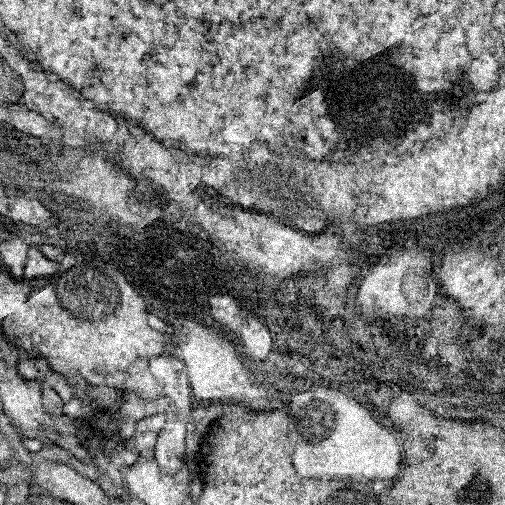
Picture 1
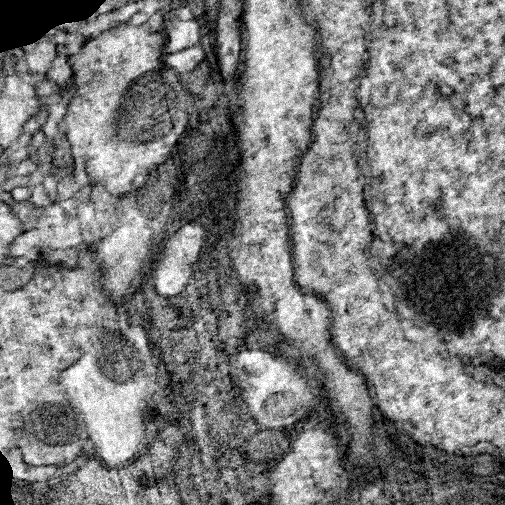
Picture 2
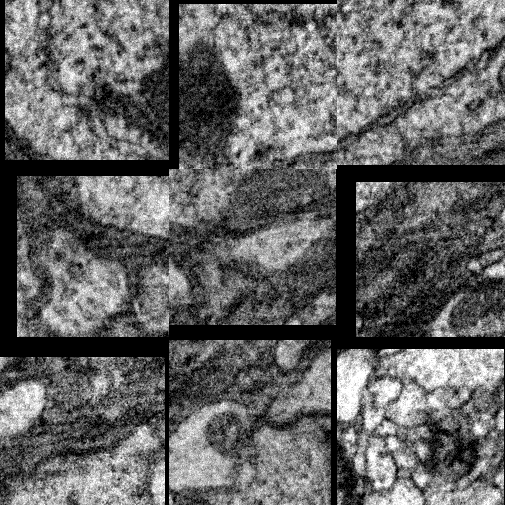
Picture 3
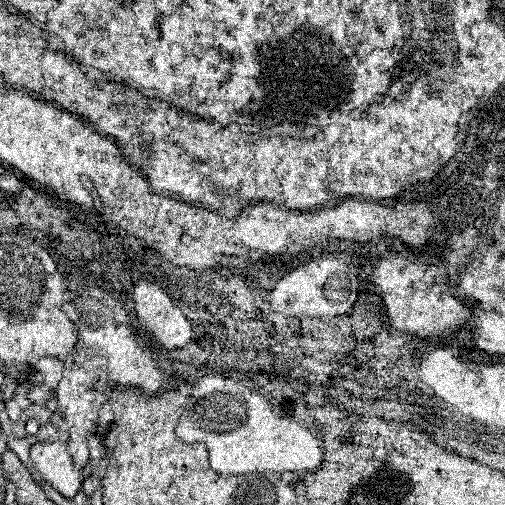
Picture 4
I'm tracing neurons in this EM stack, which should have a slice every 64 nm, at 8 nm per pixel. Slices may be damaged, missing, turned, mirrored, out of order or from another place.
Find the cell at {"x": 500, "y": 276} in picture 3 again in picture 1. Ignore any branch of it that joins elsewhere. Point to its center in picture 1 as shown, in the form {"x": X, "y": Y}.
{"x": 38, "y": 266}

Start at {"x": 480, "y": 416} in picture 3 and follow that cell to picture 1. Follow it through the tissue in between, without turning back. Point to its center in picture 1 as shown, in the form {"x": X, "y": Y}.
{"x": 76, "y": 409}

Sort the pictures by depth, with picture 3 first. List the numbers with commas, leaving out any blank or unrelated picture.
3, 1, 2, 4

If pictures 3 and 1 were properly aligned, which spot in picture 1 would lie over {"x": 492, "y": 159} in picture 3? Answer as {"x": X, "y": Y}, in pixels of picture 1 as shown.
{"x": 31, "y": 171}

